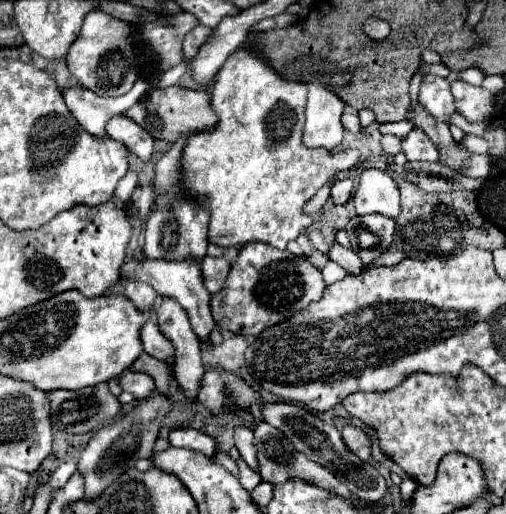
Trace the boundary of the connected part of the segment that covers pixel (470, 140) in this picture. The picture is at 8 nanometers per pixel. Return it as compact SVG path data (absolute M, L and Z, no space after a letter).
M465 135L461 145L472 154L485 154L488 152L487 141L481 139L481 137L475 137L475 135Z

